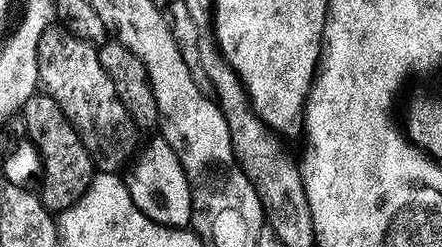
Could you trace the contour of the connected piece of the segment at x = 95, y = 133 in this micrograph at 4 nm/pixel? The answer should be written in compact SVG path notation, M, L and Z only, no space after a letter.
M48 27L41 39L39 81L42 90L55 98L65 117L69 117L71 124L79 130L79 136L95 160L96 168L105 175L119 175L122 167L127 162L130 164L140 150L140 129L125 109L114 81L109 73L105 73L99 47L63 27Z

